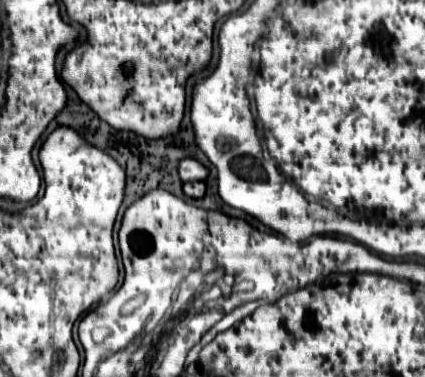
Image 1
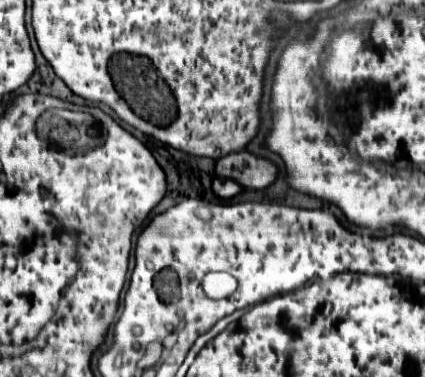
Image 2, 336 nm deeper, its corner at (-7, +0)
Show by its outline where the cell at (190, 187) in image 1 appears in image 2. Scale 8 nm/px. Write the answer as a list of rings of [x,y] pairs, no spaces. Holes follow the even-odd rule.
[[[216,177],[216,179],[214,179],[212,189],[214,189],[214,193],[216,193],[218,197],[222,197],[222,199],[232,199],[232,197],[236,197],[238,193],[244,191],[244,187],[238,185],[236,181],[232,181],[232,179],[222,179],[222,177]]]

